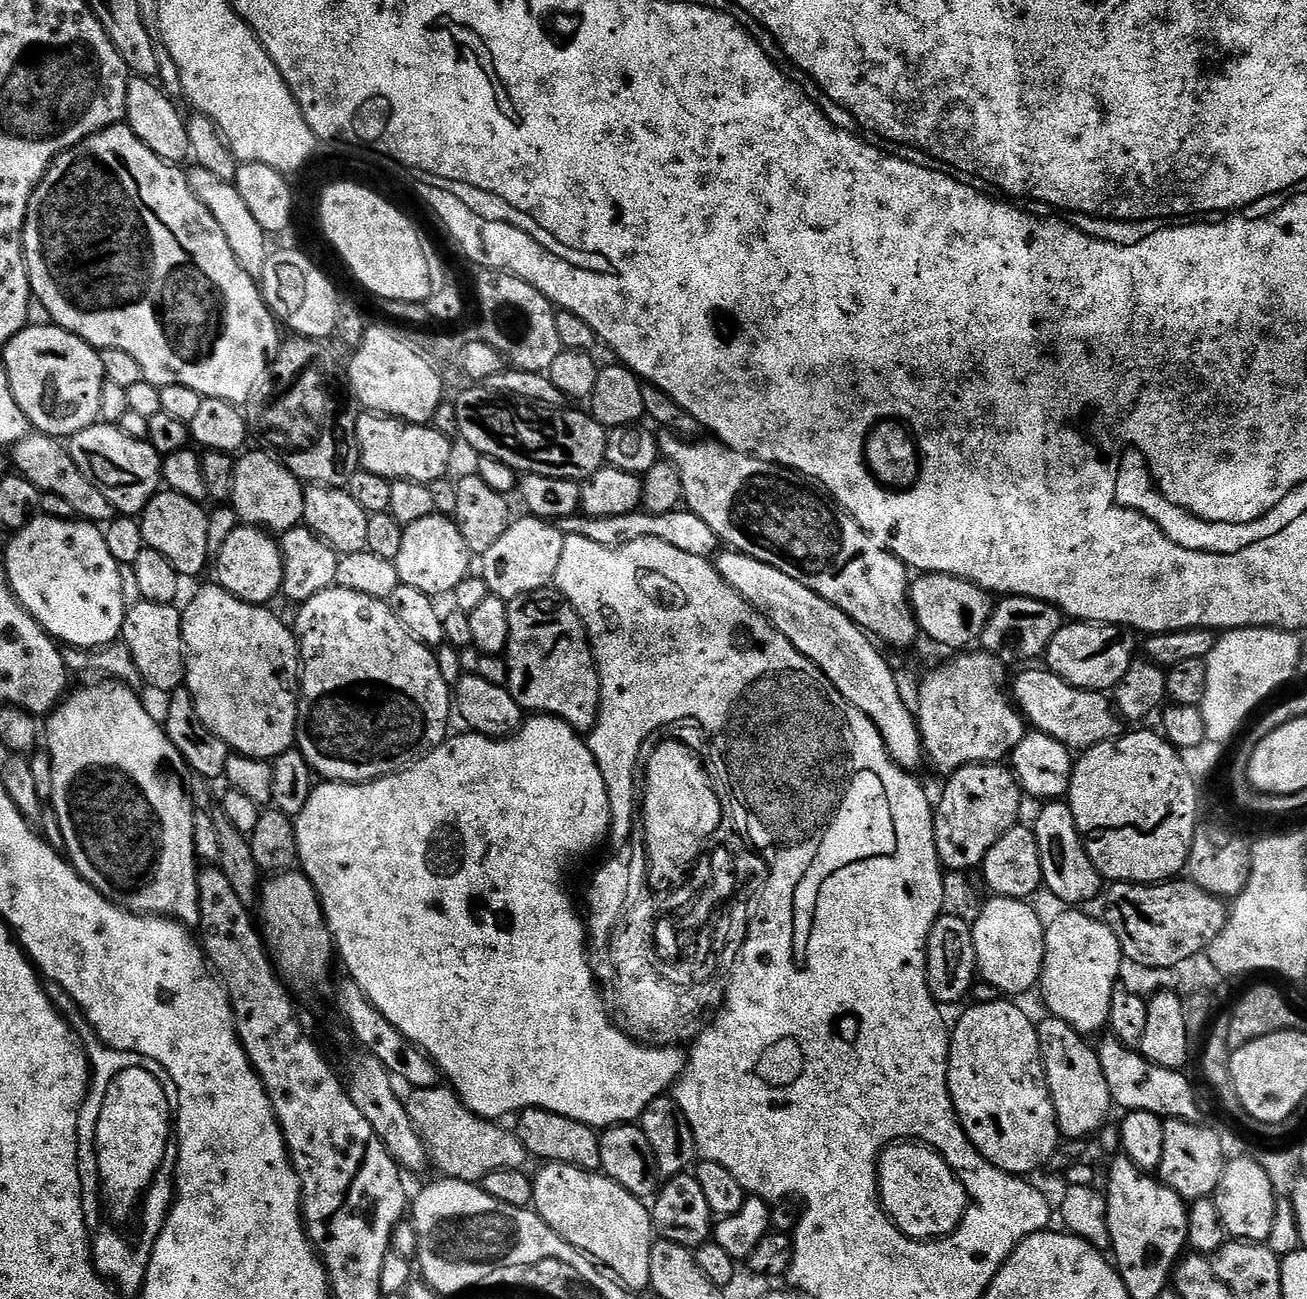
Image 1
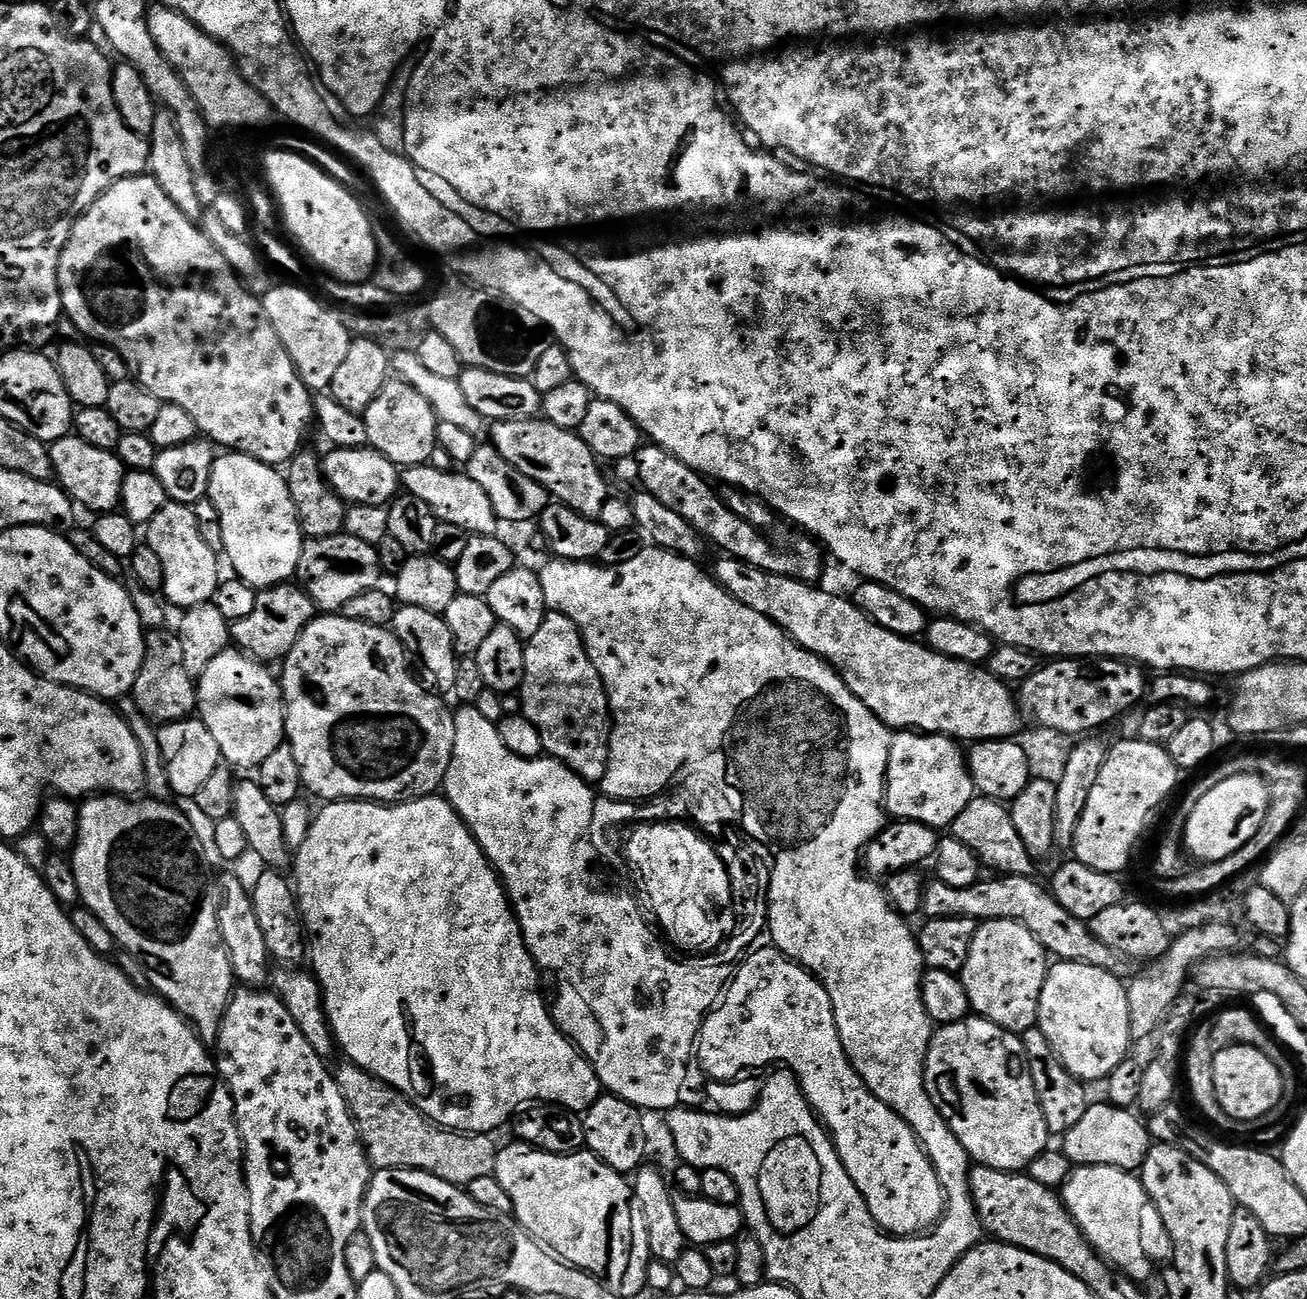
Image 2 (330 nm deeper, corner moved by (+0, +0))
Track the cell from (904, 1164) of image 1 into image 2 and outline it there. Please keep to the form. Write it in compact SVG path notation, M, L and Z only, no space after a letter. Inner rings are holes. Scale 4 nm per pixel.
M769 946L766 950L750 951L743 957L742 963L735 969L732 983L728 985L722 999L719 1001L718 1007L709 1012L708 1016L702 1021L705 1025L703 1039L703 1063L704 1068L714 1076L729 1077L733 1081L737 1079L748 1067L760 1068L763 1064L785 1064L791 1075L798 1081L799 1091L802 1093L805 1101L817 1112L819 1123L823 1124L836 1152L840 1156L842 1166L846 1166L846 1174L850 1174L850 1178L854 1182L854 1186L858 1186L858 1194L862 1194L862 1198L866 1202L866 1206L870 1210L873 1220L877 1226L888 1233L890 1236L906 1237L906 1236L928 1236L935 1231L939 1231L947 1220L948 1204L952 1204L952 1200L948 1200L948 1187L944 1185L942 1173L936 1169L936 1162L928 1156L920 1140L914 1134L914 1130L901 1118L897 1112L890 1110L890 1106L886 1106L886 1102L882 1102L874 1093L866 1086L866 1082L862 1082L862 1078L854 1070L854 1066L850 1062L850 1058L846 1054L846 1050L842 1046L842 1038L838 1034L838 1026L840 1023L834 1018L834 1006L830 1002L830 994L820 985L820 981L808 972L801 964L796 964L793 960L783 956L774 946Z

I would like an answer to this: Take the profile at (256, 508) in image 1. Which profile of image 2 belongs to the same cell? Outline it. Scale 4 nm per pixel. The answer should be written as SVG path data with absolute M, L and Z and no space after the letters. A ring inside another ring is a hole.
M229 451L217 455L210 474L207 499L214 502L220 515L223 555L226 560L228 555L236 571L233 573L257 590L291 581L300 571L306 543L288 481L276 470L273 465L258 462L253 456Z

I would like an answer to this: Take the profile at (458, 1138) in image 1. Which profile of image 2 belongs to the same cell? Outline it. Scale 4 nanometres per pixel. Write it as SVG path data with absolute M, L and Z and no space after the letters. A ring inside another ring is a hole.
M344 1062L340 1069L335 1069L334 1075L352 1111L373 1169L414 1168L457 1186L466 1186L474 1182L474 1178L495 1173L498 1144L492 1141L491 1135L453 1132L432 1123L397 1088L391 1088L357 1064Z

